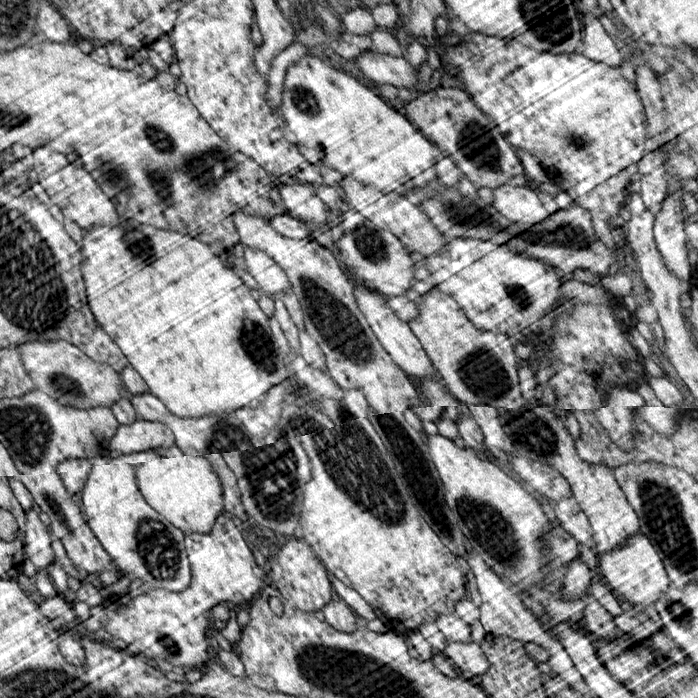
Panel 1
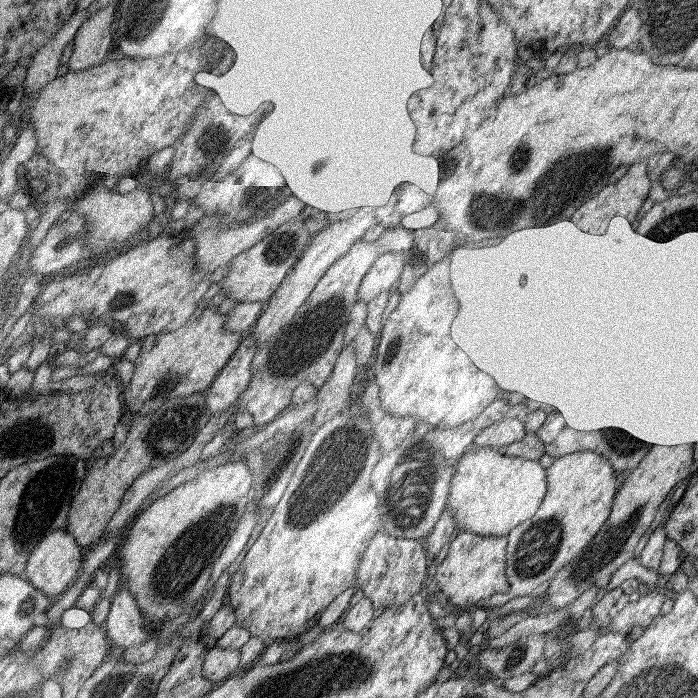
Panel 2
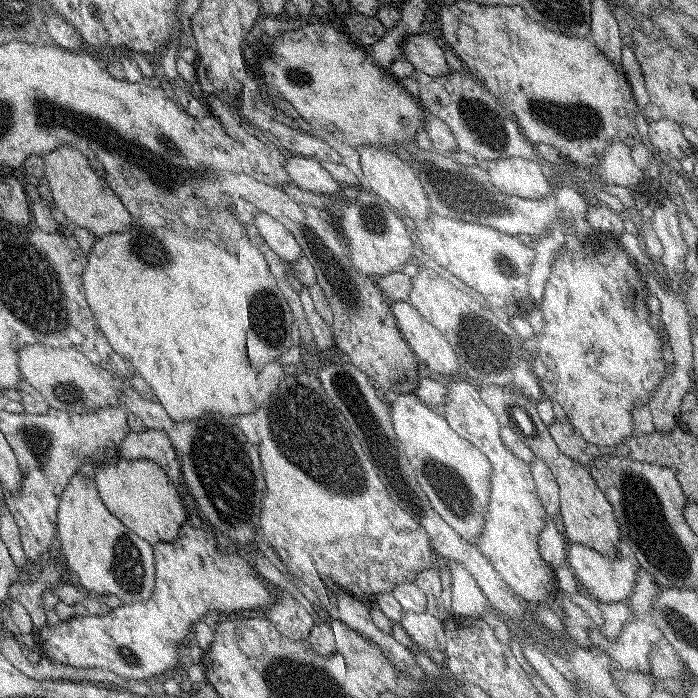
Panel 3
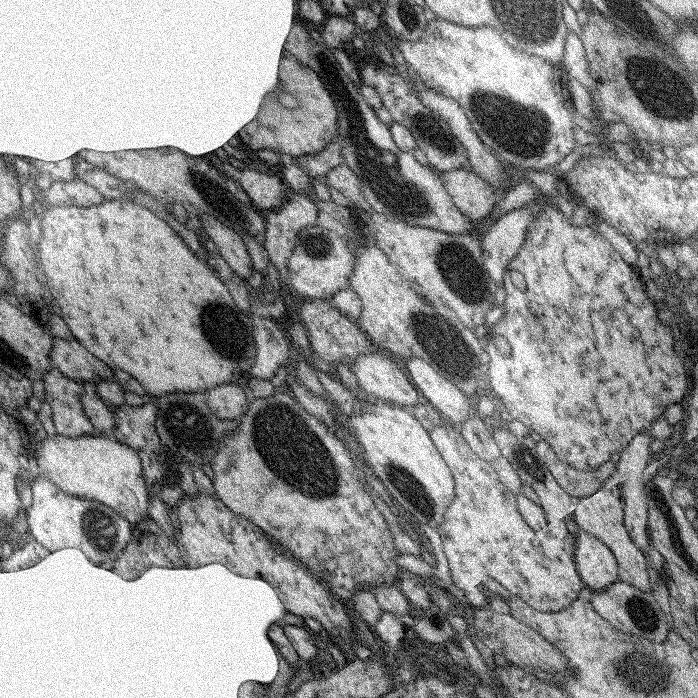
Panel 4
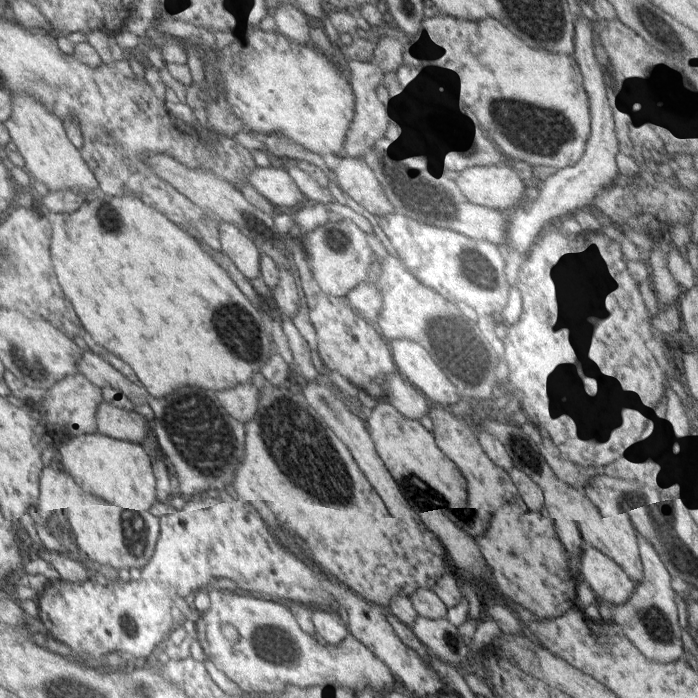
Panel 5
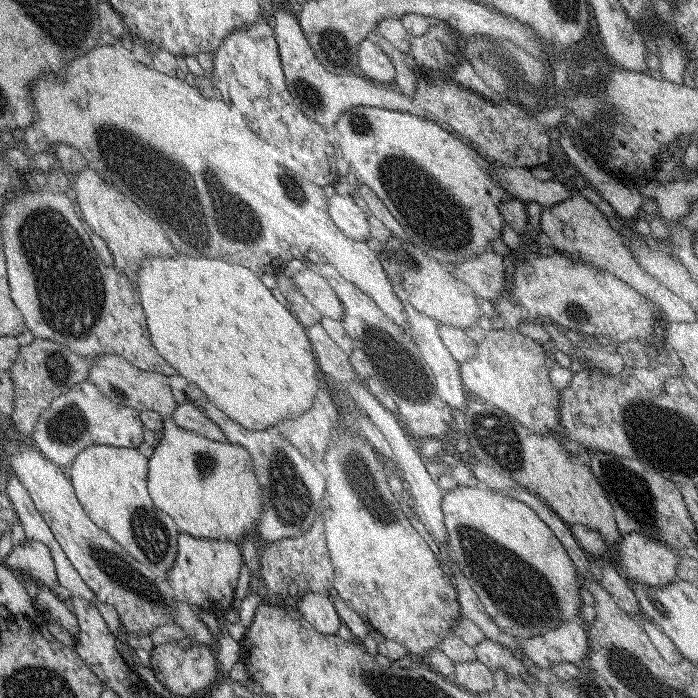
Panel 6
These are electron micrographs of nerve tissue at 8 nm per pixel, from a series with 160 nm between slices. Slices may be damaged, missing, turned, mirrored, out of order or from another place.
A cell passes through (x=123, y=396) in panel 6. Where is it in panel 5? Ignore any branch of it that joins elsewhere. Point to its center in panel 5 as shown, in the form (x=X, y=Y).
(x=36, y=352)

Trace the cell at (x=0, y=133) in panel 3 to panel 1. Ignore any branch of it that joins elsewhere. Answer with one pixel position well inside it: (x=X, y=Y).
(x=152, y=153)

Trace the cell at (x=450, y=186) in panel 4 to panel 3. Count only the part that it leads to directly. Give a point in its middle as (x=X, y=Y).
(x=523, y=179)

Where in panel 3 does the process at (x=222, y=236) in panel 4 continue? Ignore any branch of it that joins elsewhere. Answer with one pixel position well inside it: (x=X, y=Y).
(x=277, y=237)

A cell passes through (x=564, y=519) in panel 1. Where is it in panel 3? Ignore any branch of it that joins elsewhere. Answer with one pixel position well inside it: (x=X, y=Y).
(x=544, y=479)

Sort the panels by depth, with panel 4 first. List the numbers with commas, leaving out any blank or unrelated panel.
4, 5, 3, 1, 2, 6

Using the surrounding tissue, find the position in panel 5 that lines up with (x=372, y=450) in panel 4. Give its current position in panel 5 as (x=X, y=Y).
(x=371, y=443)

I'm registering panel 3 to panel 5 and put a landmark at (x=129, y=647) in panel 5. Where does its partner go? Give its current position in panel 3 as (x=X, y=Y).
(x=110, y=671)

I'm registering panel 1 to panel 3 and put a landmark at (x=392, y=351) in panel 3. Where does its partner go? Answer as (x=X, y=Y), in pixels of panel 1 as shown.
(x=377, y=372)

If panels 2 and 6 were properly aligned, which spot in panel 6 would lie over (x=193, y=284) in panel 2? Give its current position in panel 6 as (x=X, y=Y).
(x=486, y=295)

